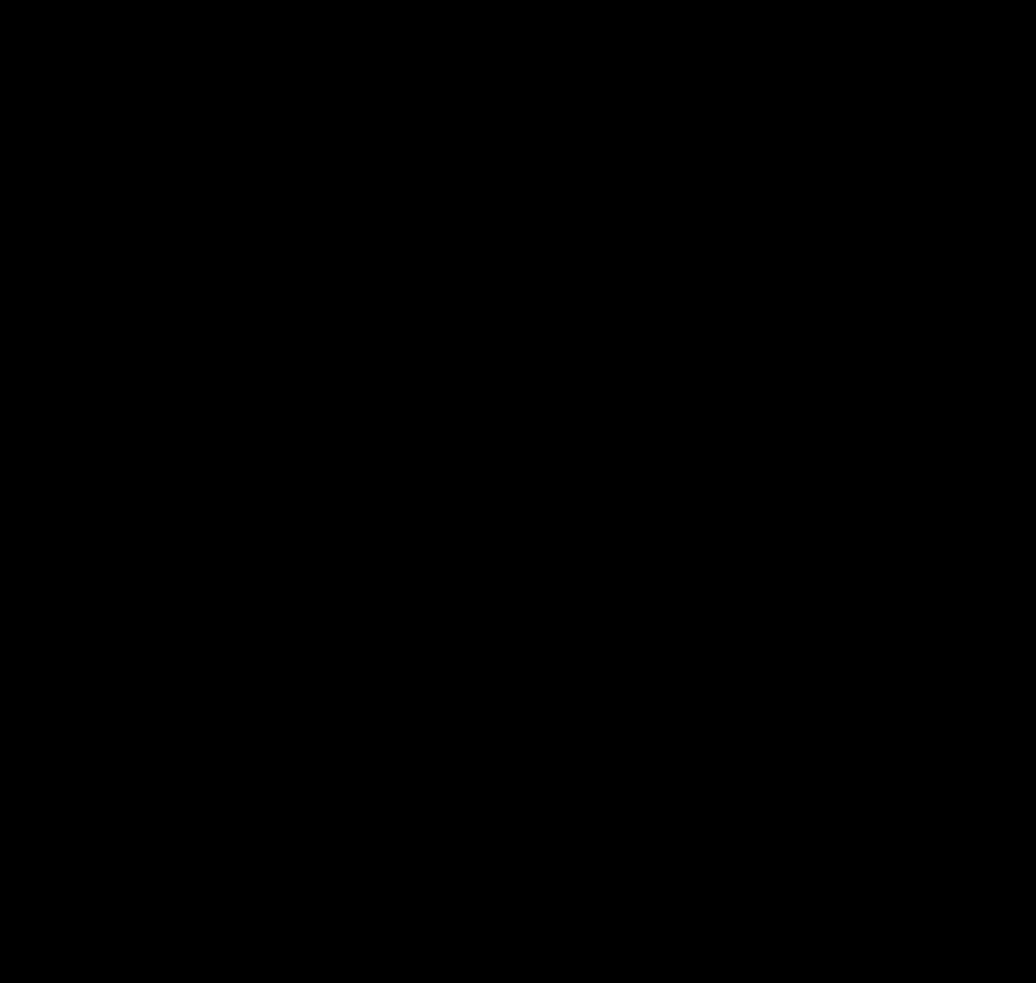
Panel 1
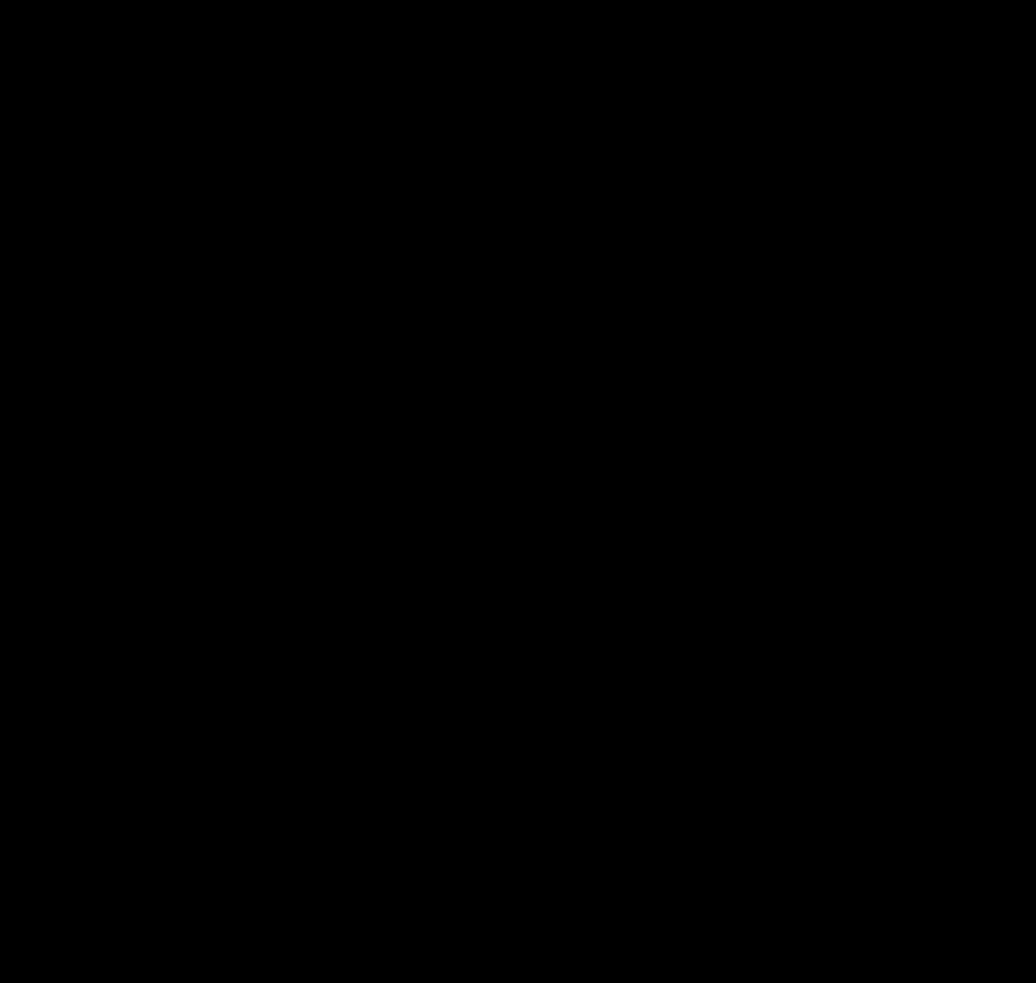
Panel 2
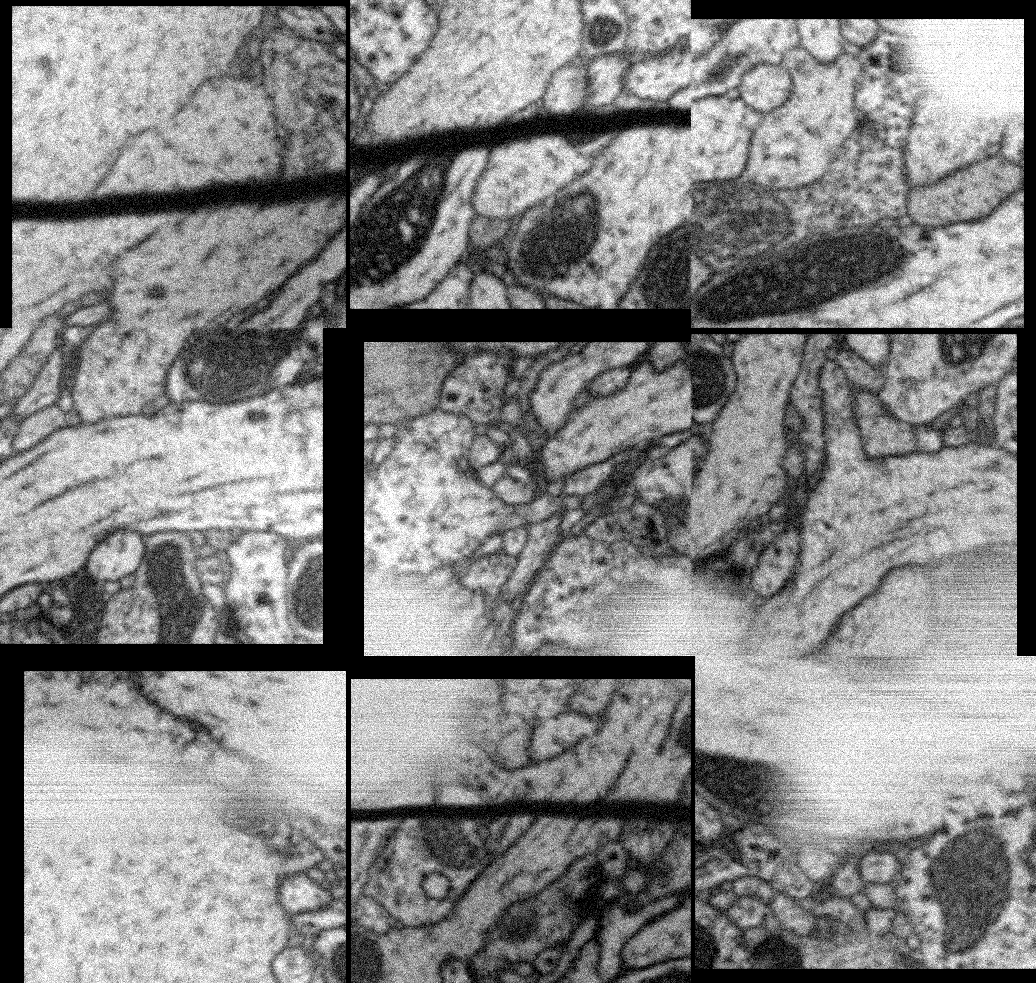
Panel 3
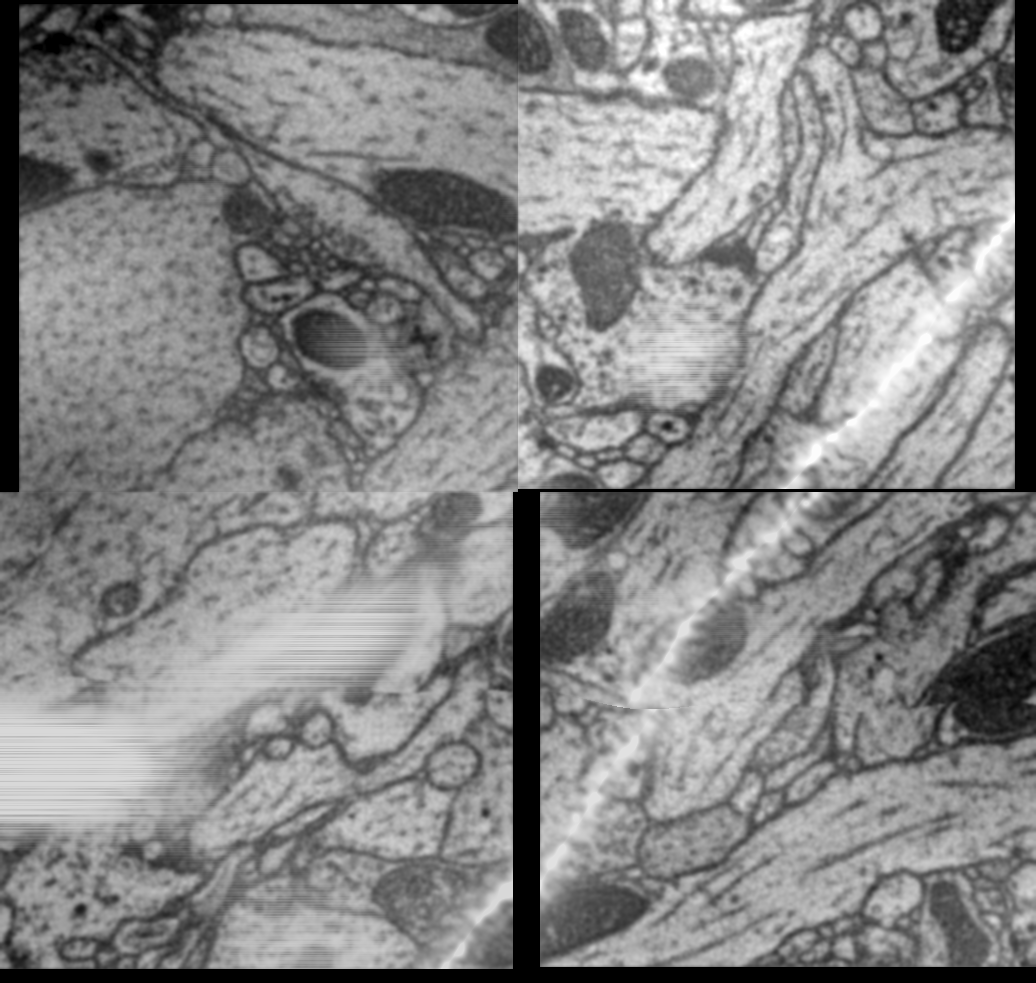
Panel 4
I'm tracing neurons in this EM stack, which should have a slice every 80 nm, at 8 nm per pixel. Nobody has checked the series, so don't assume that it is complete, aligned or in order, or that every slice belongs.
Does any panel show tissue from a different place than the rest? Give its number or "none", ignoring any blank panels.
none

